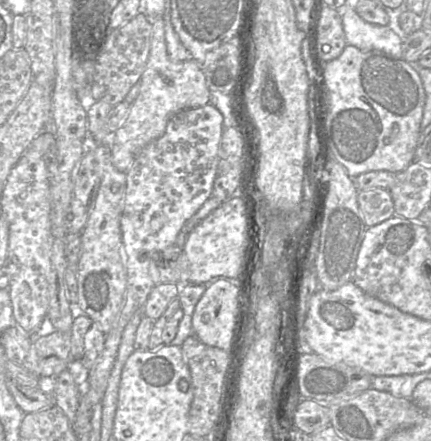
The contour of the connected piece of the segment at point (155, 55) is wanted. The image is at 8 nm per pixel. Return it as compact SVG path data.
M163 16L152 20L149 57L140 78L140 92L130 105L128 114L110 137L113 165L127 173L137 153L150 142L161 137L170 117L180 110L201 107L209 103L211 91L206 85L202 69L194 59L173 61L167 52Z

